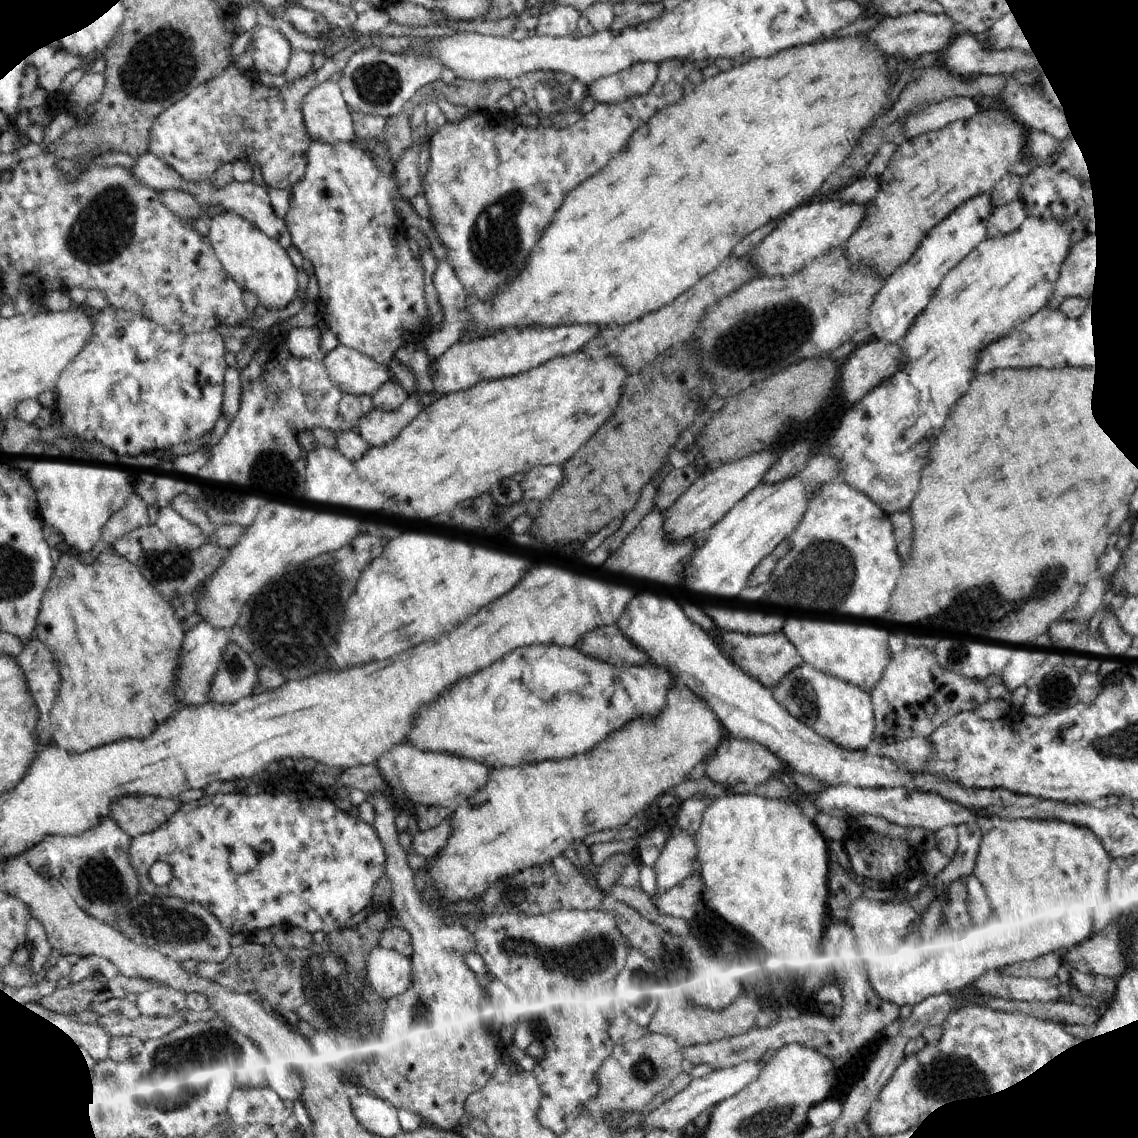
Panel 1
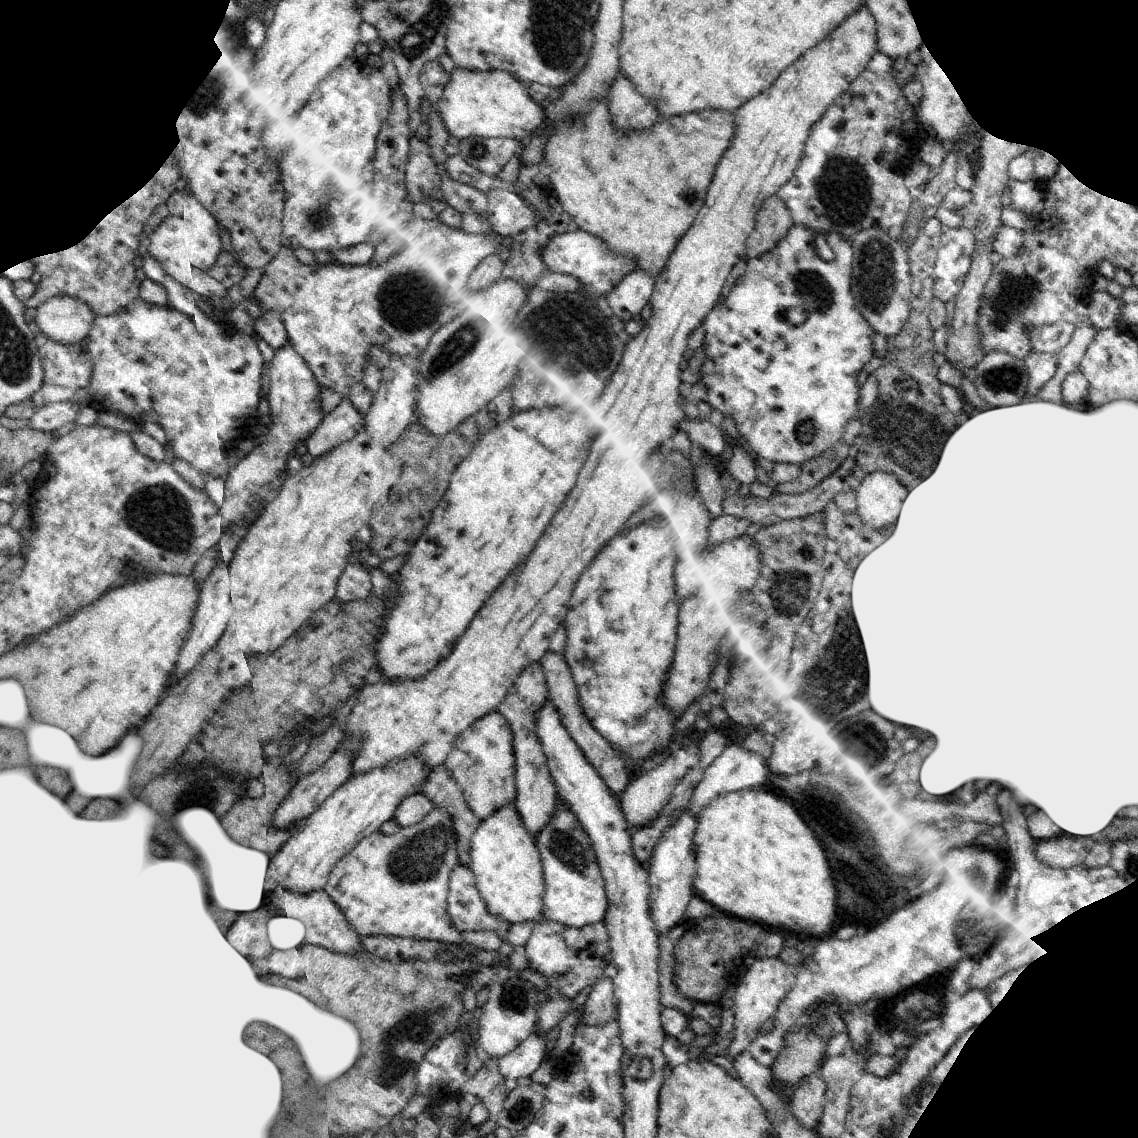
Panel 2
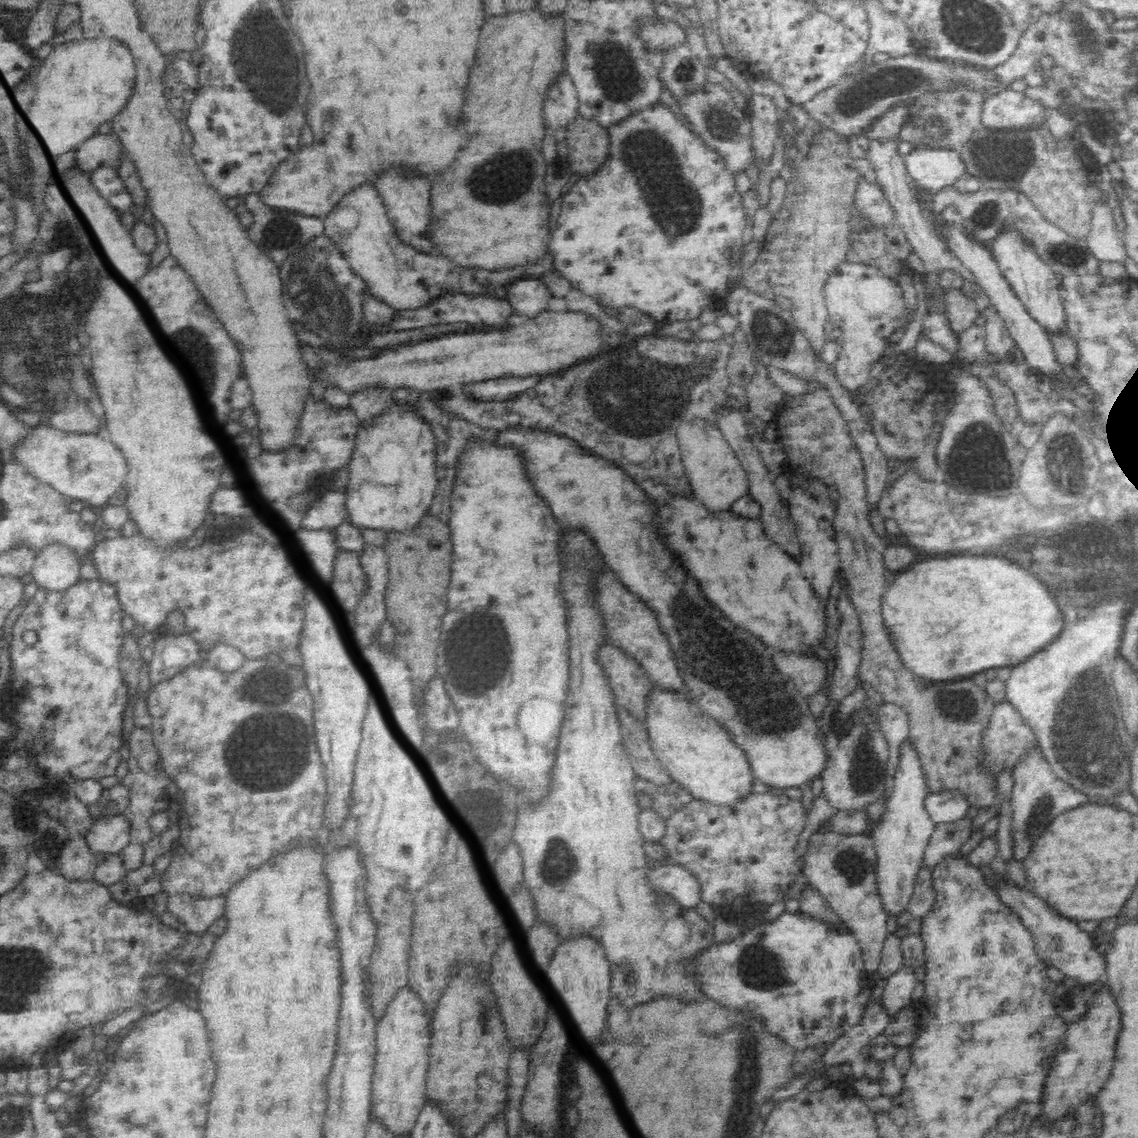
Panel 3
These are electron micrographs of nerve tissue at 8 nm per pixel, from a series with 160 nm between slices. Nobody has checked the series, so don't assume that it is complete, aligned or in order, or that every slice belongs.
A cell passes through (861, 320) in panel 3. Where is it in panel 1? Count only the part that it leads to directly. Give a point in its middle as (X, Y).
(388, 973)

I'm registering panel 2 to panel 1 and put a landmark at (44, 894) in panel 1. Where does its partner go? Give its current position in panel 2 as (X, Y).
(864, 129)

